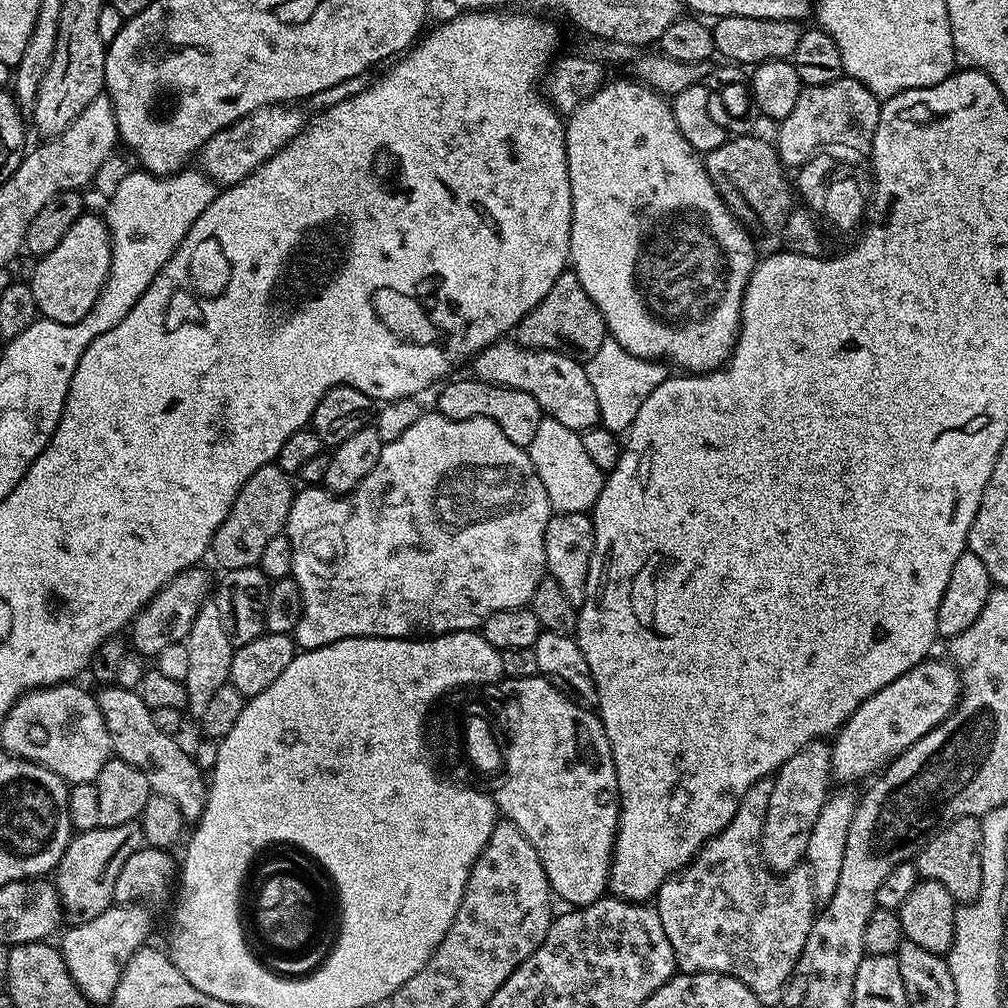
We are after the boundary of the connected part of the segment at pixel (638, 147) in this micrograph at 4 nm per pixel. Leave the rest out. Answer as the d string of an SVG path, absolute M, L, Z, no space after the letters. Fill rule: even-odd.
M635 79L616 80L613 84L611 81L605 83L604 87L598 89L584 104L578 105L576 111L567 117L564 137L572 195L572 225L568 251L570 264L578 282L582 282L582 290L586 290L594 306L598 306L604 325L608 328L608 336L638 358L667 362L669 365L677 364L680 367L677 369L688 374L715 372L723 368L728 363L738 339L744 292L748 289L748 280L758 263L758 245L751 231L738 219L737 213L724 203L710 174L704 168L701 153L694 151L690 142L682 138L678 122L674 122L671 103L660 93L653 92L647 84L641 84Z

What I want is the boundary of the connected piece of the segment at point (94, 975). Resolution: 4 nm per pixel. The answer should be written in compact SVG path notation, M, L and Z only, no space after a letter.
M140 902L113 906L98 914L98 918L81 920L68 926L72 928L63 929L64 937L62 932L58 940L60 953L75 984L91 1005L111 1003L122 970L134 953L145 947L144 939L152 932L152 916L144 908L147 907Z

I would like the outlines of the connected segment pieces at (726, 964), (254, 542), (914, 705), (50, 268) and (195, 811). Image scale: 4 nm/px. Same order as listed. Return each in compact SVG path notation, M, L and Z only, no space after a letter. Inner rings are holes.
M765 778L752 786L742 798L734 818L714 838L710 838L698 850L695 858L683 870L671 876L654 897L658 918L662 918L662 930L674 946L676 967L685 972L717 972L738 978L765 1006L775 1006L782 990L792 977L794 966L806 946L810 926L818 912L818 901L806 866L792 868L777 874L767 868L760 857L762 826L766 822L766 810L770 806L772 780Z
M275 462L262 466L254 470L254 474L250 474L250 478L234 498L222 526L218 526L212 539L210 556L221 564L221 569L254 568L259 565L262 550L266 550L270 538L285 531L294 495L292 480L293 477Z
M947 659L923 660L918 666L906 670L890 686L882 686L882 690L875 692L835 733L832 745L832 774L840 780L867 781L873 774L888 767L896 757L901 756L906 749L914 746L914 742L921 740L934 726L938 726L956 708L960 700L960 673L952 667Z
M91 214L80 216L78 222L74 222L74 226L70 226L66 238L62 238L62 242L58 242L58 246L54 246L54 250L50 250L50 254L36 260L36 269L30 276L30 283L37 313L43 319L63 324L73 324L86 318L86 314L90 314L94 302L102 294L104 283L108 281L111 265L112 235L108 232L105 217L103 215L91 216Z
M104 686L99 691L95 693L95 697L110 734L113 753L119 759L130 762L130 766L142 770L155 795L174 798L185 821L198 821L208 801L208 784L205 773L193 760L193 753L188 748L184 749L175 735L158 730L152 709L146 706L146 702L142 702L137 689Z

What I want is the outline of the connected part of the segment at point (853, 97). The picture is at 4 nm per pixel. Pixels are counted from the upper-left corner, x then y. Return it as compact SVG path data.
M841 78L833 84L813 84L805 87L794 105L794 110L790 110L790 114L786 114L786 118L779 121L777 128L780 129L777 130L776 136L774 135L776 153L792 170L799 169L801 164L817 155L821 151L820 144L837 144L840 148L853 148L854 151L864 154L871 153L880 106L881 101L866 85L851 78Z

